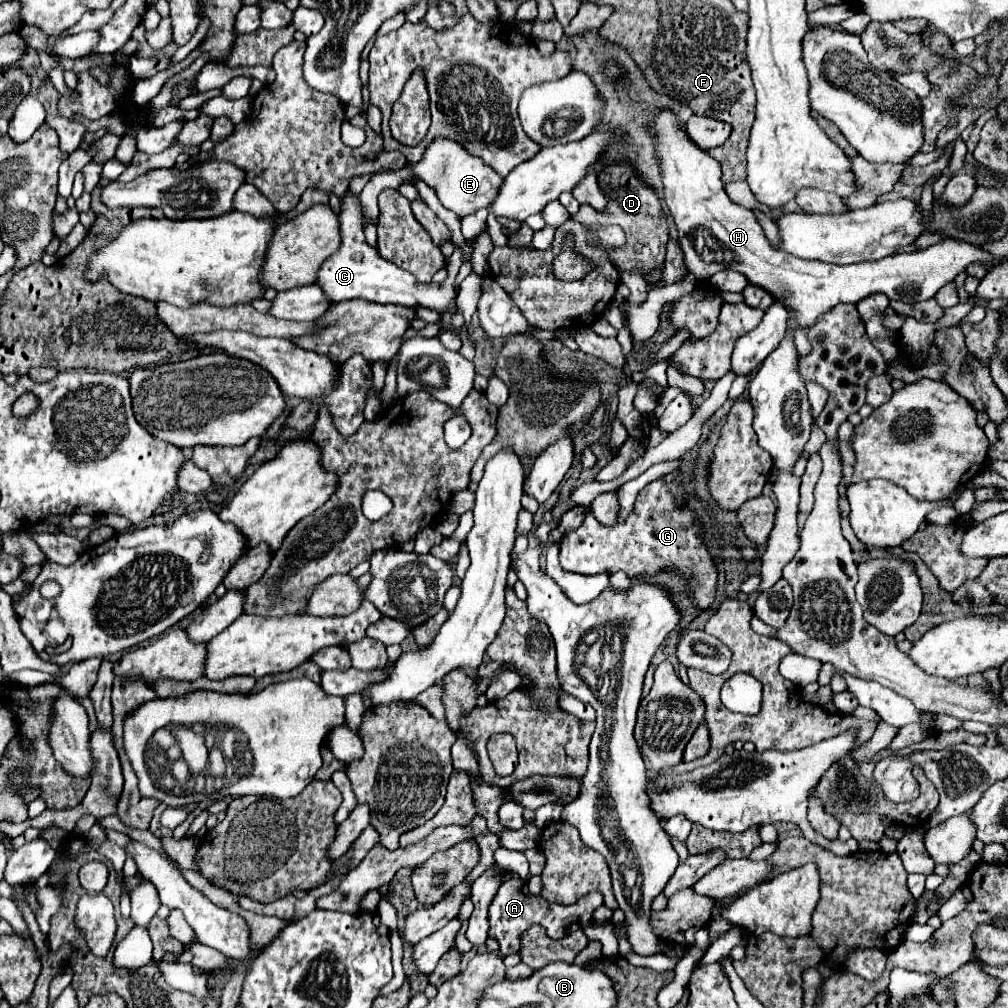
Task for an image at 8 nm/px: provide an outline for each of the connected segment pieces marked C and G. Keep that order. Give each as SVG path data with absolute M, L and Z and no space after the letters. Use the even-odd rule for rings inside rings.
M347 192L341 198L341 246L335 256L329 256L323 268L319 268L319 276L315 276L315 284L323 290L327 300L341 302L341 300L353 300L361 298L367 302L377 302L377 304L403 304L403 306L427 306L437 312L447 310L449 314L455 312L455 292L453 292L453 280L459 272L461 266L461 252L455 250L449 266L447 266L447 280L439 284L419 284L413 274L397 268L393 262L381 258L375 248L371 248L365 242L363 226L361 226L361 208L359 208L359 198Z
M665 480L651 482L645 486L645 492L639 492L625 522L603 526L591 512L587 512L583 524L563 536L559 564L563 570L577 574L613 574L623 570L631 580L637 580L639 576L653 578L661 570L677 570L691 578L689 592L699 610L711 608L717 592L717 566L701 536L701 528L697 526L695 516L675 502Z

